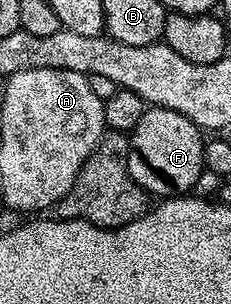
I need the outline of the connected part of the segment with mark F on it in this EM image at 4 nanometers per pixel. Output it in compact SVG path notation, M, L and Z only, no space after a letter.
M148 107L141 122L137 122L135 129L129 133L129 139L137 153L127 159L129 174L152 197L170 198L190 193L205 171L204 133L189 118L185 118L185 114L177 114L177 110Z

